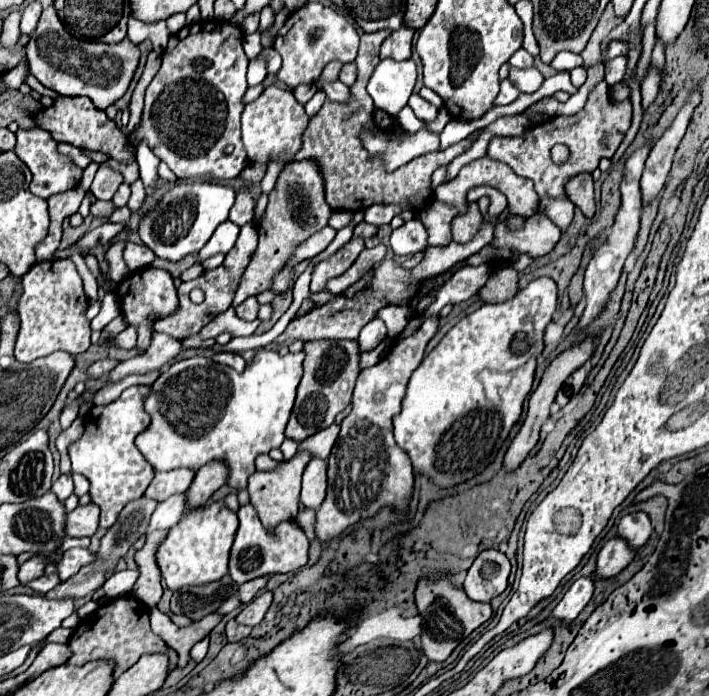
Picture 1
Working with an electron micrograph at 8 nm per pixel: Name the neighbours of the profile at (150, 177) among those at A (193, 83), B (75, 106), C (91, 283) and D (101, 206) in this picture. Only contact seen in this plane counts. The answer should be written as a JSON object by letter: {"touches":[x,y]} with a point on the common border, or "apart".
{"A":{"touches":[146,143]},"B":{"touches":[136,153]},"C":"apart","D":"apart"}

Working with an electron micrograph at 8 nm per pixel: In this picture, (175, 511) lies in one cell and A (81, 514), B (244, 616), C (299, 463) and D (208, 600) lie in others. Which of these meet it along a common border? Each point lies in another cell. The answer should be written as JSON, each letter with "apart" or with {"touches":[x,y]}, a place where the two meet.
{"A":"apart","B":"apart","C":"apart","D":"apart"}

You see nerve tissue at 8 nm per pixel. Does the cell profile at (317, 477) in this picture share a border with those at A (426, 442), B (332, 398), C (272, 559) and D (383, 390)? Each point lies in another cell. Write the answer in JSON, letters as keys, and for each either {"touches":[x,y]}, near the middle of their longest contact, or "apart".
{"A":"apart","B":"apart","C":"apart","D":{"touches":[326,485]}}

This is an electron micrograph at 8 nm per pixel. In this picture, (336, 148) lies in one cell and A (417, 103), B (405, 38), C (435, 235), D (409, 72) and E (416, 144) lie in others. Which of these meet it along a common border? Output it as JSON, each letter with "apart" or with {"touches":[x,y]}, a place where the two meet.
{"A":"apart","B":{"touches":[381,43]},"C":{"touches":[424,206]},"D":{"touches":[367,83]},"E":{"touches":[382,157]}}

